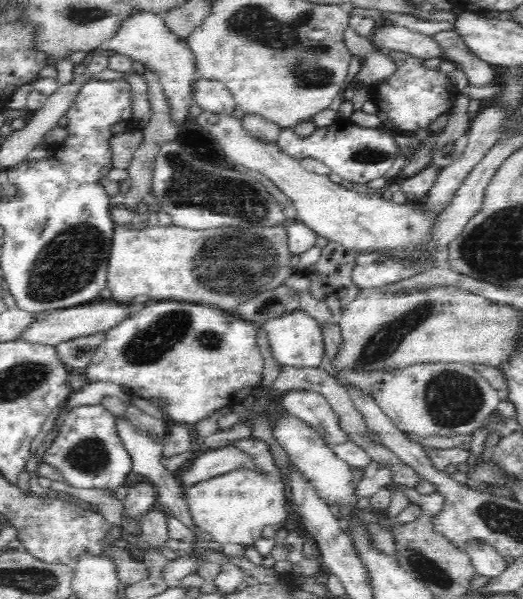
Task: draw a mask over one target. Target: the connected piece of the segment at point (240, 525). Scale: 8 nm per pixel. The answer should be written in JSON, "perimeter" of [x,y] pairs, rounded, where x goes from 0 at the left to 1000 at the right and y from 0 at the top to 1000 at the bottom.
{"perimeter":[[[484,728],[461,731],[447,738],[457,750],[480,761],[484,773],[495,778],[495,785],[488,788],[484,781],[453,781],[442,785],[434,791],[396,800],[382,805],[350,821],[365,865],[375,878],[394,885],[403,891],[403,902],[419,905],[419,908],[461,908],[472,912],[486,908],[501,896],[503,883],[522,875],[549,880],[545,870],[553,865],[553,851],[549,851],[549,835],[553,833],[549,806],[539,800],[537,790],[526,770],[518,761],[514,743],[499,733]]]}

